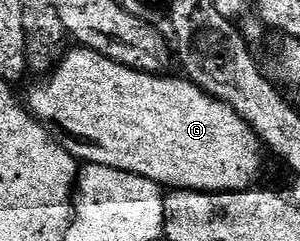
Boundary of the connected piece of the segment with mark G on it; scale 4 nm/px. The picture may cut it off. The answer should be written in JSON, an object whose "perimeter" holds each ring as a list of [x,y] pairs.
{"perimeter":[[[75,47],[64,56],[63,60],[51,70],[49,76],[40,85],[35,85],[25,96],[25,104],[28,113],[35,118],[39,124],[47,128],[47,132],[55,138],[55,141],[75,158],[76,162],[89,165],[104,165],[113,167],[117,171],[129,171],[141,175],[150,181],[156,181],[161,187],[168,190],[192,189],[198,193],[239,193],[242,189],[250,189],[256,184],[259,172],[263,169],[263,153],[265,146],[259,137],[252,131],[251,125],[233,111],[225,103],[221,103],[216,97],[210,97],[208,93],[196,87],[192,81],[184,79],[182,76],[171,77],[172,75],[156,75],[153,73],[141,73],[138,69],[130,69],[105,55],[101,55],[92,49]]]}

